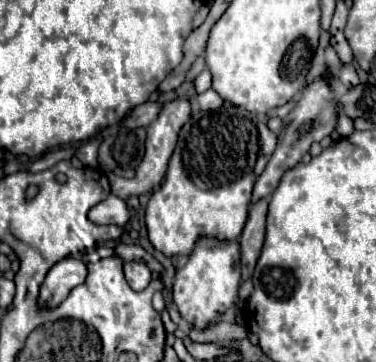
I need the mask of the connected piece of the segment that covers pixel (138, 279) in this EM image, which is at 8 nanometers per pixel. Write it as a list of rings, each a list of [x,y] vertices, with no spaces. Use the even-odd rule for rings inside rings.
[[[123,261],[123,273],[125,273],[129,287],[135,291],[145,289],[151,281],[149,267],[145,263],[139,263],[139,261]]]

